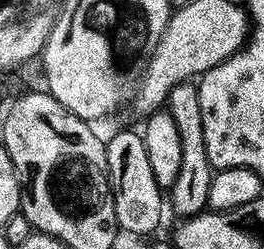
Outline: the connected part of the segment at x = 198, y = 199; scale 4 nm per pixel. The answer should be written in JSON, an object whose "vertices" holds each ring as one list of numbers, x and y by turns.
{"vertices":[[194,82,179,83,169,93,165,104,168,115,173,117,177,125,177,133,181,133,181,173,177,173,177,181,169,189,169,207,176,211,176,216,197,215,207,207,209,185,213,168,205,153,205,133,201,121,201,101,199,88]]}

